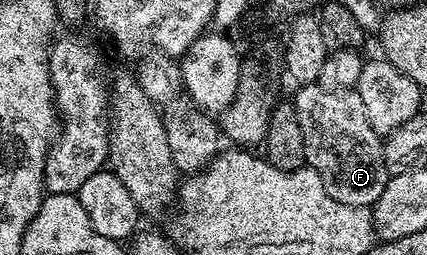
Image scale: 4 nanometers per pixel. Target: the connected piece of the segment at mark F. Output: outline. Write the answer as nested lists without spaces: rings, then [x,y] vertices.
[[[319,83],[300,85],[292,102],[297,108],[297,120],[300,121],[301,132],[304,133],[306,165],[321,176],[321,184],[325,184],[325,192],[333,196],[333,200],[341,200],[341,204],[350,206],[374,207],[375,201],[385,192],[385,184],[389,177],[387,165],[384,163],[383,138],[368,122],[365,115],[365,104],[354,89],[340,91],[324,88]]]

